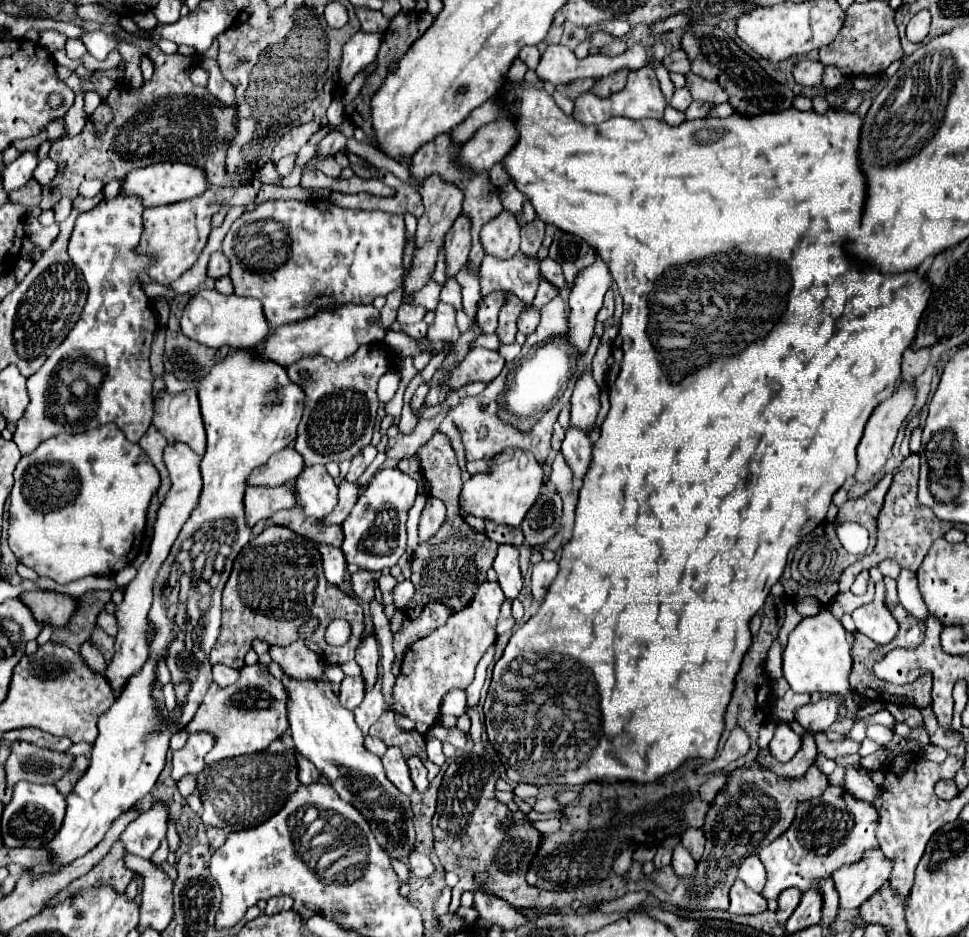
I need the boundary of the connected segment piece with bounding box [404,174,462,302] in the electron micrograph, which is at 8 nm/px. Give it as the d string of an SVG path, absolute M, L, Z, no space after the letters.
M432 174L430 178L424 180L422 184L422 200L424 200L424 216L418 220L418 230L416 230L416 244L418 244L418 252L414 256L414 264L410 274L404 280L404 302L410 302L412 294L420 288L424 288L430 282L430 274L434 270L436 264L436 254L438 248L444 240L446 230L454 224L454 218L458 218L462 214L462 190L458 190L458 186L450 186L448 182L442 182L442 178L438 178L438 174Z

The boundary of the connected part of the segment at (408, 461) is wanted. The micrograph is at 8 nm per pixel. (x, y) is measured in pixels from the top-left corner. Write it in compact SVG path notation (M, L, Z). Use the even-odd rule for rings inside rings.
M412 456L412 458L404 458L404 460L400 460L400 462L398 462L398 468L400 468L404 474L408 474L408 476L412 476L412 478L416 478L416 480L422 476L418 456Z

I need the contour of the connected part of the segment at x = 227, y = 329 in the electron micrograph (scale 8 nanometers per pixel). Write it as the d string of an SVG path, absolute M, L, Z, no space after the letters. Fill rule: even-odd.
M204 288L200 290L184 308L182 314L182 332L210 348L220 348L220 346L232 346L232 348L250 348L258 342L264 340L268 334L268 322L264 318L262 302L254 298L244 298L236 294L220 294L218 290Z

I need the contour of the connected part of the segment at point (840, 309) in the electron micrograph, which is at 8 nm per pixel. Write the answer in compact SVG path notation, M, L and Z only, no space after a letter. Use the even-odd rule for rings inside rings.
M523 80L522 84L514 84L512 104L506 104L506 114L518 120L520 130L518 146L514 146L512 152L504 158L506 172L512 176L516 188L528 196L540 220L586 240L598 250L624 298L624 314L620 332L612 344L614 364L607 374L610 409L600 426L600 438L594 444L592 464L580 488L572 540L562 550L560 572L548 590L544 604L526 624L522 624L512 634L504 654L493 668L492 680L500 680L504 678L508 664L522 656L522 668L516 670L514 678L508 676L506 680L510 690L518 690L520 676L522 690L524 682L532 678L530 670L540 670L540 666L536 666L540 660L536 658L542 658L542 670L538 676L544 676L546 682L542 682L540 688L528 688L530 694L526 694L526 700L532 696L534 708L522 706L524 698L520 696L486 698L486 732L490 744L506 768L510 782L514 784L528 782L536 786L584 786L592 780L634 780L646 784L676 770L686 758L712 760L716 756L718 740L724 730L724 710L734 688L734 676L740 668L742 656L752 644L748 622L764 606L766 582L770 576L772 584L776 582L774 572L780 572L782 576L790 548L798 546L802 538L825 521L832 494L854 476L856 446L862 438L862 430L872 410L894 394L896 380L900 378L902 354L906 348L910 348L916 336L918 322L930 298L930 286L926 286L926 276L920 276L916 270L886 274L874 266L862 264L858 258L852 258L846 248L852 234L858 230L866 206L866 178L858 166L858 138L862 132L862 118L858 112L828 108L824 114L818 114L814 110L800 112L796 108L788 108L760 116L744 116L734 112L728 118L686 120L676 128L668 126L664 120L650 118L610 118L598 126L582 126L574 122L572 116L566 116L546 90L528 88ZM772 382L780 386L778 392L772 392Z

